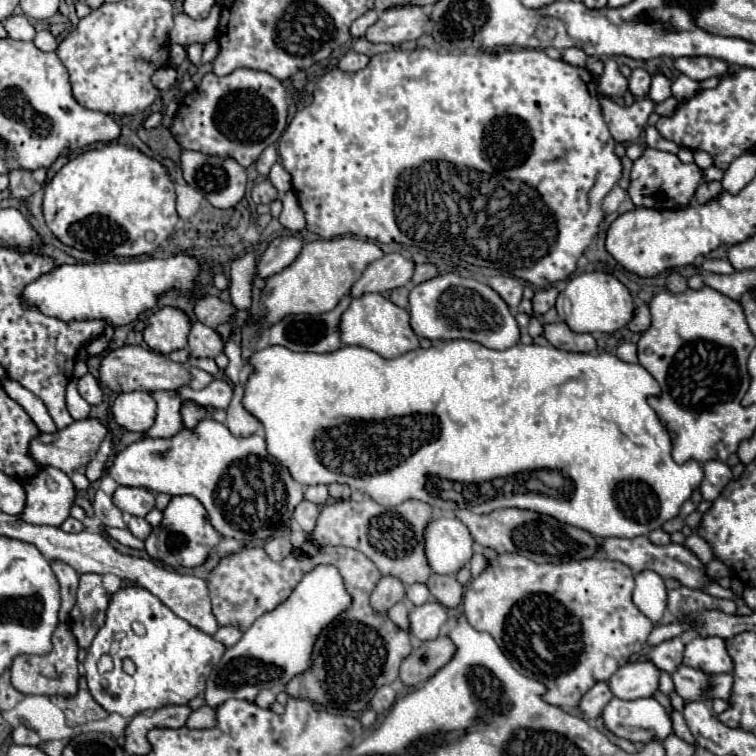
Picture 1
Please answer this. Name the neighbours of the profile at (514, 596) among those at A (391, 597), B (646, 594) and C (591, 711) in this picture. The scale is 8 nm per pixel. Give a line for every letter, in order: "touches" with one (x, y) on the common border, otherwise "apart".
A: apart
B: touches (636, 605)
C: touches (586, 692)

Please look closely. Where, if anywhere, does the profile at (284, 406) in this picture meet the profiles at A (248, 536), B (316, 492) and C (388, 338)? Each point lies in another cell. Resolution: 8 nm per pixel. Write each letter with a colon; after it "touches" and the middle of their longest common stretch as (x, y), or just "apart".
A: touches (279, 462)
B: touches (316, 484)
C: touches (379, 354)

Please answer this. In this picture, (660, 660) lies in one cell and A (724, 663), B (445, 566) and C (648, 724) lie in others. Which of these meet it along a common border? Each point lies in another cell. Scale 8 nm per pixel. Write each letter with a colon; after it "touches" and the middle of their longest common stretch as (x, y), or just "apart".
A: touches (683, 651)
B: apart
C: apart

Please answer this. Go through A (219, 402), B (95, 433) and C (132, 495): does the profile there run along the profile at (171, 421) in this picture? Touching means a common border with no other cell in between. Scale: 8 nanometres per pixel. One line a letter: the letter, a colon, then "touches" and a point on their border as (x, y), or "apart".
A: touches (180, 395)
B: apart
C: apart

